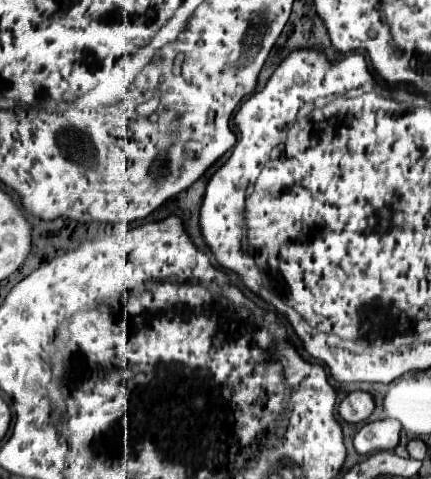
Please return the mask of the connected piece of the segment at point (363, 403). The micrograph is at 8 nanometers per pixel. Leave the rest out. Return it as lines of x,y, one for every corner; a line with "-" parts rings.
351,391
337,407
337,413
347,423
363,423
375,409
375,401
365,391

